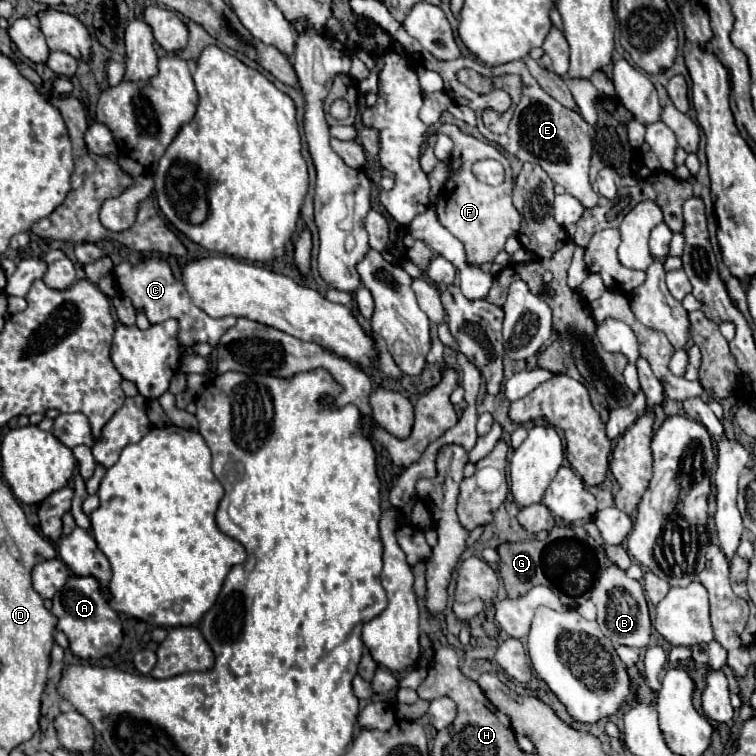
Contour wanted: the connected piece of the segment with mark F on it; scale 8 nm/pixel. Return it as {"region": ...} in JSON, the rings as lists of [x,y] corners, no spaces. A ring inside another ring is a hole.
{"region":[[[440,123],[436,125],[436,133],[438,135],[448,135],[454,141],[454,151],[450,155],[450,179],[446,181],[442,193],[438,195],[436,201],[436,211],[438,211],[438,219],[442,223],[442,227],[446,227],[466,249],[466,261],[470,265],[484,265],[484,263],[492,263],[494,257],[504,249],[504,243],[508,237],[516,235],[520,229],[520,215],[512,205],[512,169],[508,159],[488,141],[476,139],[474,135],[462,131],[460,127],[452,125],[452,123]],[[486,157],[494,157],[496,161],[500,161],[506,169],[506,181],[498,187],[480,183],[474,173],[472,173],[472,165],[478,159],[486,159]]]}

